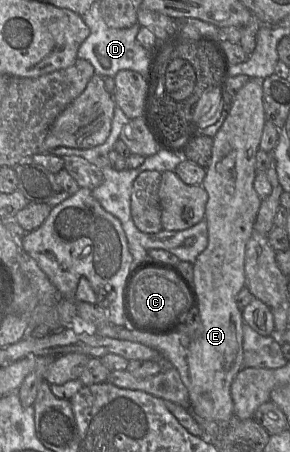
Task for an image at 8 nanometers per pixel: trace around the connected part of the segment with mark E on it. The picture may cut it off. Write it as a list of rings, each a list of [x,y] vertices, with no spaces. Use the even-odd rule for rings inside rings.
[[[253,78],[240,88],[234,97],[228,114],[220,129],[213,137],[213,147],[210,162],[206,169],[205,178],[201,186],[208,193],[208,201],[205,209],[205,220],[208,227],[207,247],[197,256],[193,262],[193,287],[198,297],[198,313],[193,322],[188,326],[194,329],[192,335],[175,332],[170,335],[160,336],[142,333],[127,326],[107,325],[98,327],[95,333],[137,342],[157,350],[173,366],[187,388],[191,408],[189,411],[207,420],[216,422],[230,421],[234,416],[234,405],[231,397],[231,384],[237,373],[243,366],[243,318],[237,304],[237,296],[245,287],[245,250],[246,244],[254,231],[254,223],[259,211],[262,199],[254,189],[254,180],[257,174],[256,153],[260,149],[260,141],[266,116],[263,105],[263,92],[261,80]]]

